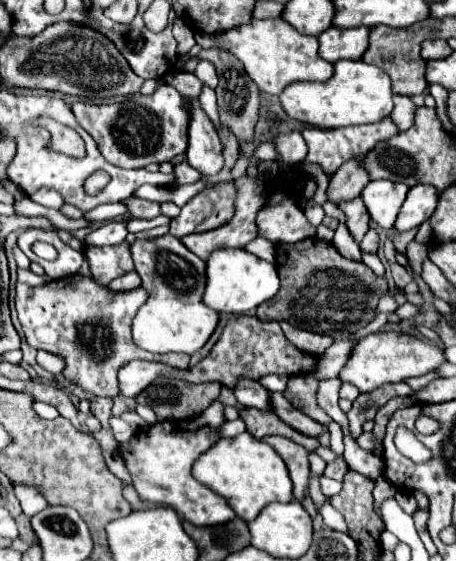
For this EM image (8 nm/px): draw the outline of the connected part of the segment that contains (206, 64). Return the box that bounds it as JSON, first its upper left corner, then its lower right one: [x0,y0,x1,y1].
[195,59,217,87]

